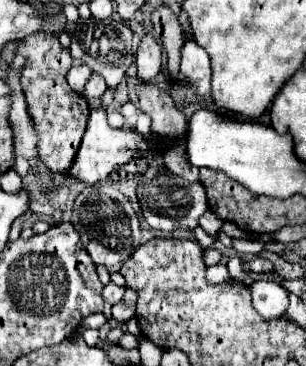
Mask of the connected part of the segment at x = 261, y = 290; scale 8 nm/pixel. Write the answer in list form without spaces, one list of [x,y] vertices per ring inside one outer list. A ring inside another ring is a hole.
[[[258,280],[249,287],[252,304],[262,319],[280,319],[280,313],[288,307],[288,291],[268,280]]]

